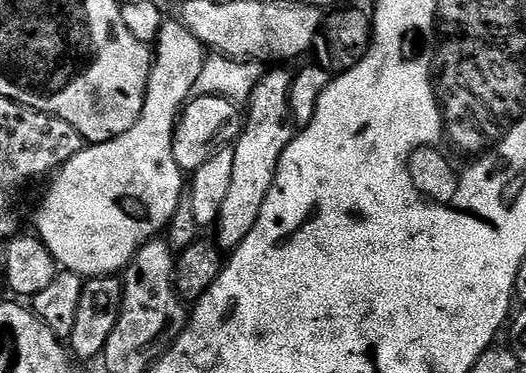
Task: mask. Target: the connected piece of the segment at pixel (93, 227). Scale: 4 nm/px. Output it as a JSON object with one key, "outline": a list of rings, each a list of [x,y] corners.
{"outline":[[[166,20],[155,42],[145,102],[139,106],[135,123],[115,139],[82,147],[65,166],[56,170],[52,178],[53,186],[46,191],[45,202],[37,213],[35,233],[62,270],[78,273],[82,279],[120,274],[131,263],[141,245],[168,230],[171,215],[175,213],[187,185],[186,178],[175,163],[173,128],[186,101],[190,100],[195,79],[199,79],[199,71],[203,71],[206,56],[205,46],[195,39],[195,35],[191,35],[191,31],[187,31],[180,20]]]}

